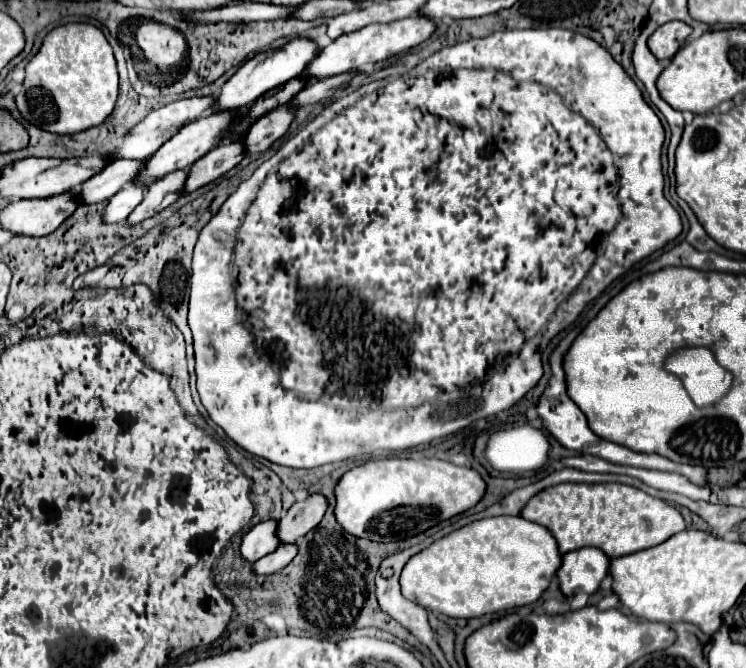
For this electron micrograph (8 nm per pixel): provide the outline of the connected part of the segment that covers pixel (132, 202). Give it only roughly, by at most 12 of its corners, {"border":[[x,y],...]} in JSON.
{"border":[[128,184],[106,206],[104,220],[126,220],[146,184]]}

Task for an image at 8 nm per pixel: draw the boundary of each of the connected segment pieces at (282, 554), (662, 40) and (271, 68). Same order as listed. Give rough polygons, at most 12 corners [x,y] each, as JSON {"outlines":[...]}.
{"outlines":[[[280,544],[254,564],[256,574],[274,574],[298,552],[298,544]],[[668,22],[650,38],[658,58],[672,58],[692,34],[686,22]],[[312,38],[246,60],[212,110],[248,108],[300,76],[318,54]]]}

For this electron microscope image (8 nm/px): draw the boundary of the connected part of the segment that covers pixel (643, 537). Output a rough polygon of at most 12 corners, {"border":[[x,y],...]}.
{"border":[[558,484],[522,518],[562,554],[610,558],[686,528],[674,506],[624,484]]}

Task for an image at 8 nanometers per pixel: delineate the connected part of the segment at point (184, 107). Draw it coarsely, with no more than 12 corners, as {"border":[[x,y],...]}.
{"border":[[214,96],[176,100],[150,112],[116,158],[150,158],[182,126],[198,120]]}

